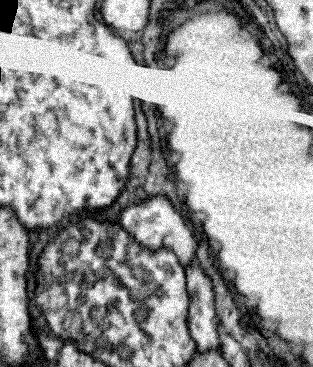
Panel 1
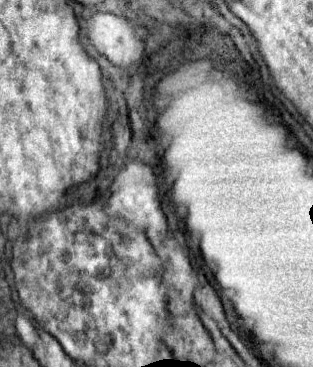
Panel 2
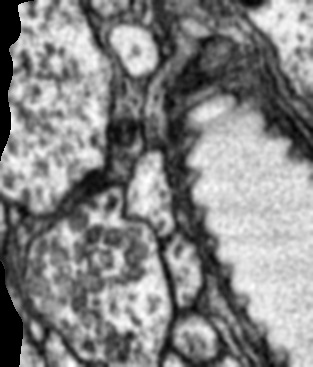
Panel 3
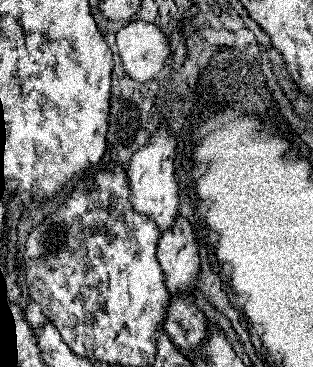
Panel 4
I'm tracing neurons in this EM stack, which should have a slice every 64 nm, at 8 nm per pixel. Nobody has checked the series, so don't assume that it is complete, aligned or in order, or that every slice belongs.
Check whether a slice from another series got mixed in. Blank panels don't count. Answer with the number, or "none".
none

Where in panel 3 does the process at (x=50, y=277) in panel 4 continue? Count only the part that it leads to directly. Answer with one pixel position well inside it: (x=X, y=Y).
(x=99, y=280)

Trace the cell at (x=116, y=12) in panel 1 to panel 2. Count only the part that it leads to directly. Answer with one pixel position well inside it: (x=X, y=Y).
(x=116, y=39)

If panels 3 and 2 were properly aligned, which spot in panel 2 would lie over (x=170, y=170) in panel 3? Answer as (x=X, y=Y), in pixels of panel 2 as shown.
(x=156, y=161)

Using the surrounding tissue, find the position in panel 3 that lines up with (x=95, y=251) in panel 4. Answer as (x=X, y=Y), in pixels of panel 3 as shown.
(x=94, y=250)

